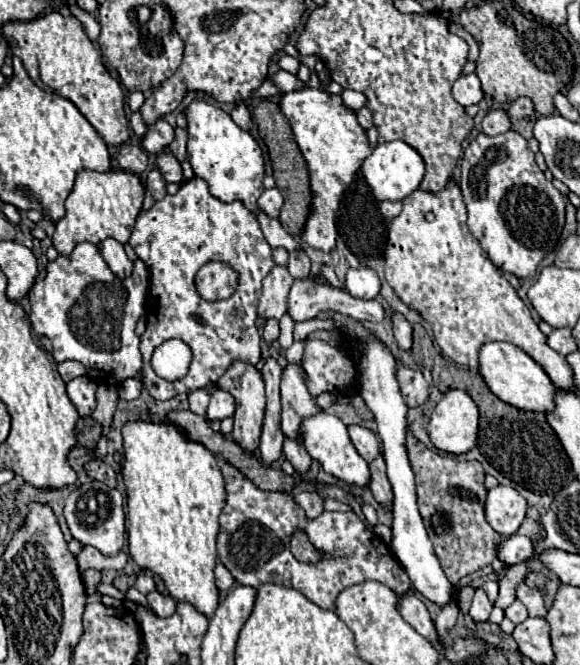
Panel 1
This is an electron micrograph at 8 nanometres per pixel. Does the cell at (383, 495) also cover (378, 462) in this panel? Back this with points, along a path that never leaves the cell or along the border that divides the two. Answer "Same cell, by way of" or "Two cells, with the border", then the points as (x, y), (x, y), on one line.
Same cell, by way of (386, 492)

